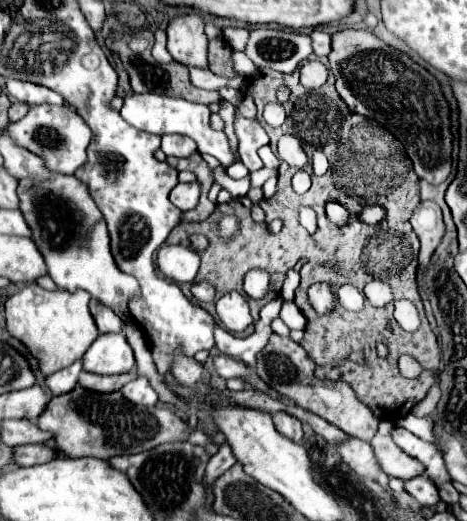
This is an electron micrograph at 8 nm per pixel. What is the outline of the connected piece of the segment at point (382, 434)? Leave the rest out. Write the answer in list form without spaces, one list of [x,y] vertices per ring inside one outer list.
[[[381,421],[379,429],[375,433],[375,437],[371,439],[371,447],[375,451],[377,463],[379,467],[389,475],[389,477],[399,477],[403,481],[413,479],[421,473],[425,473],[423,463],[419,463],[417,459],[409,457],[407,453],[403,453],[391,439],[391,431],[393,431],[393,423],[391,421]]]

